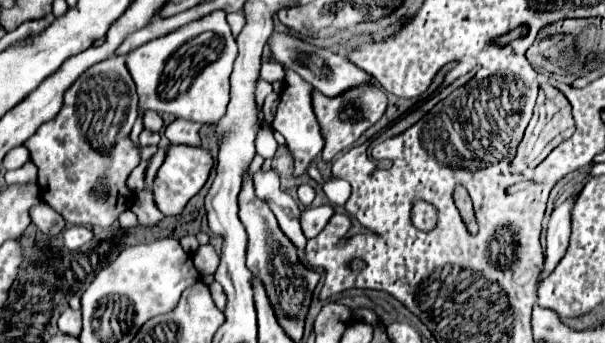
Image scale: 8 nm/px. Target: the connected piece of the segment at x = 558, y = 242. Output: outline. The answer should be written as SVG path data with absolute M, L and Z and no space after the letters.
M578 194L572 196L570 200L566 200L564 204L560 204L558 208L554 208L554 212L550 216L548 230L546 230L544 264L542 264L542 272L540 272L538 280L548 278L566 252L568 238L570 238L570 206L574 204L574 198L578 198Z

